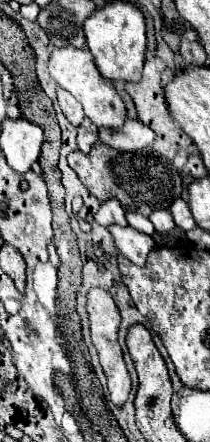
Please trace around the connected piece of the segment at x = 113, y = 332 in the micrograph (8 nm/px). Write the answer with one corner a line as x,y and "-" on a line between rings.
91,289
87,295
87,313
89,313
89,323
91,323
91,339
93,339
95,349
99,351
99,361
101,361
103,371
107,375
111,401
117,407
123,407
125,401
129,399
129,393
131,393
131,377
129,377
129,371
123,361
123,351
117,343
117,333
119,333
119,323
121,323
119,309
117,309
113,297
105,289

